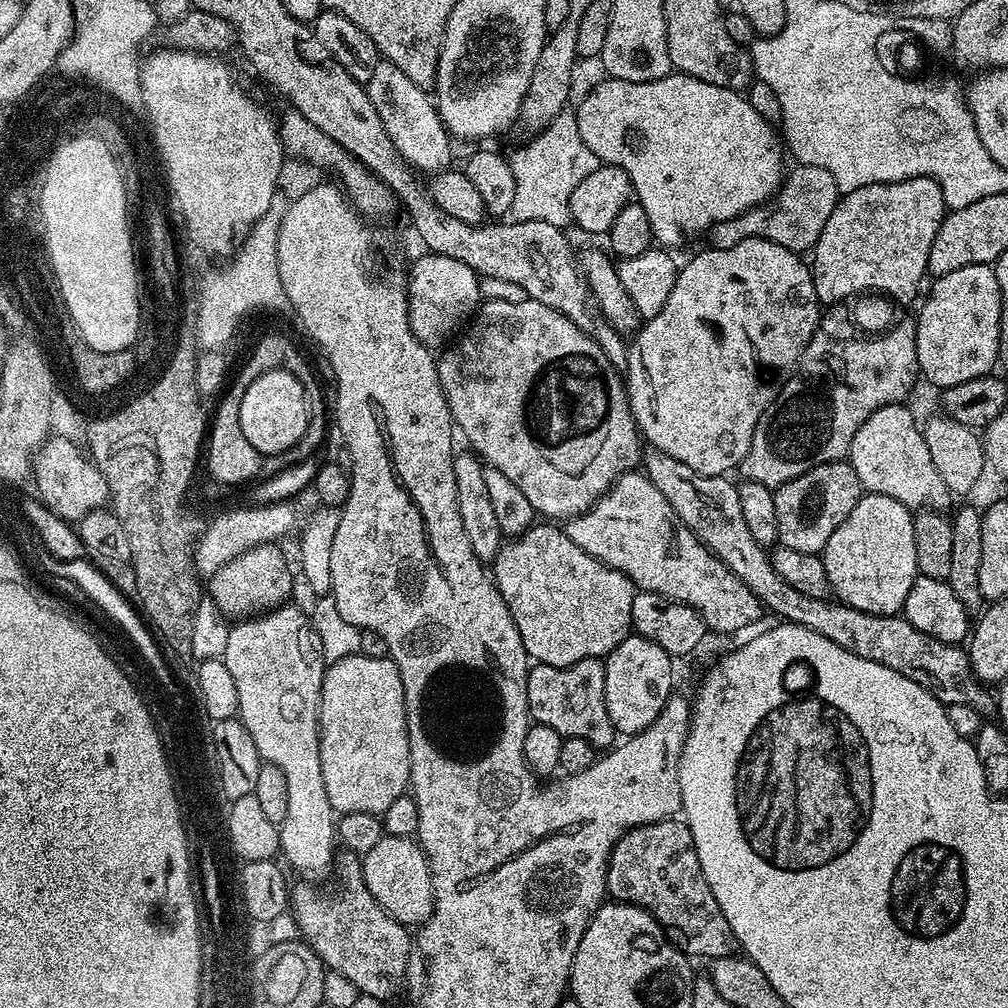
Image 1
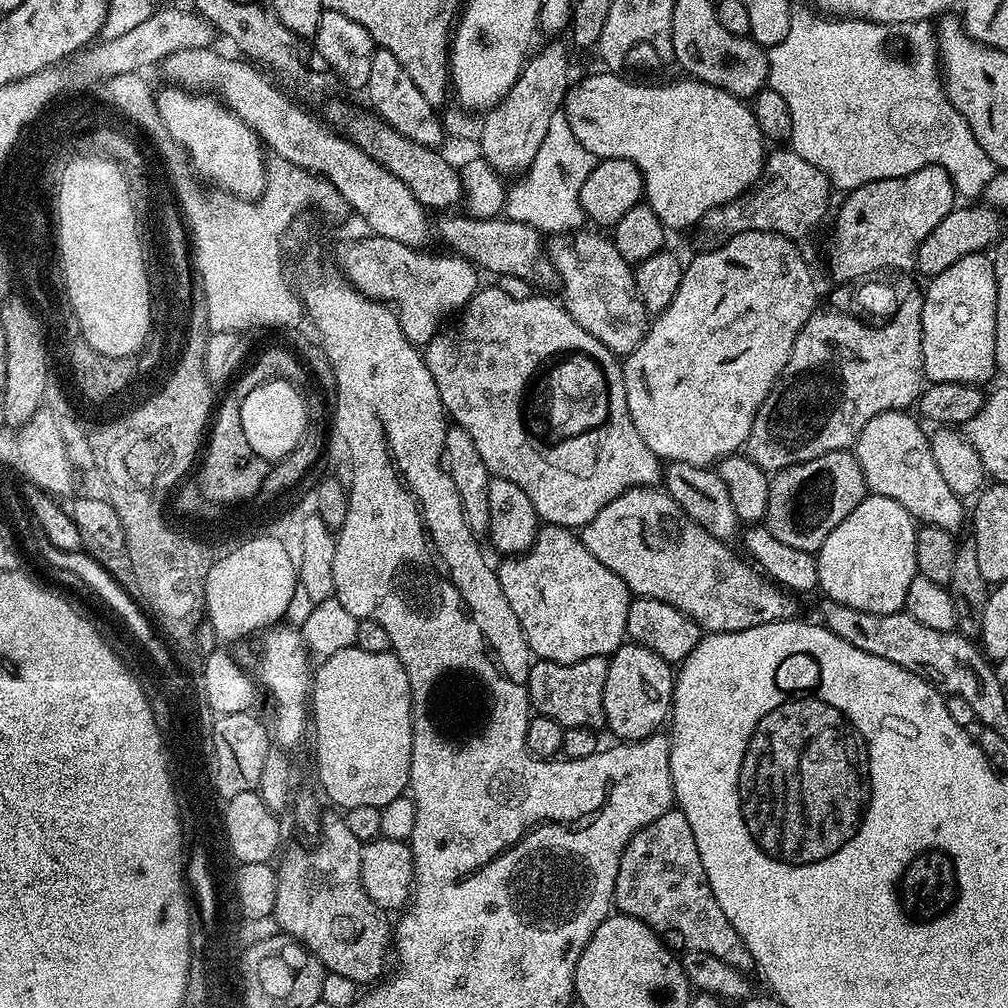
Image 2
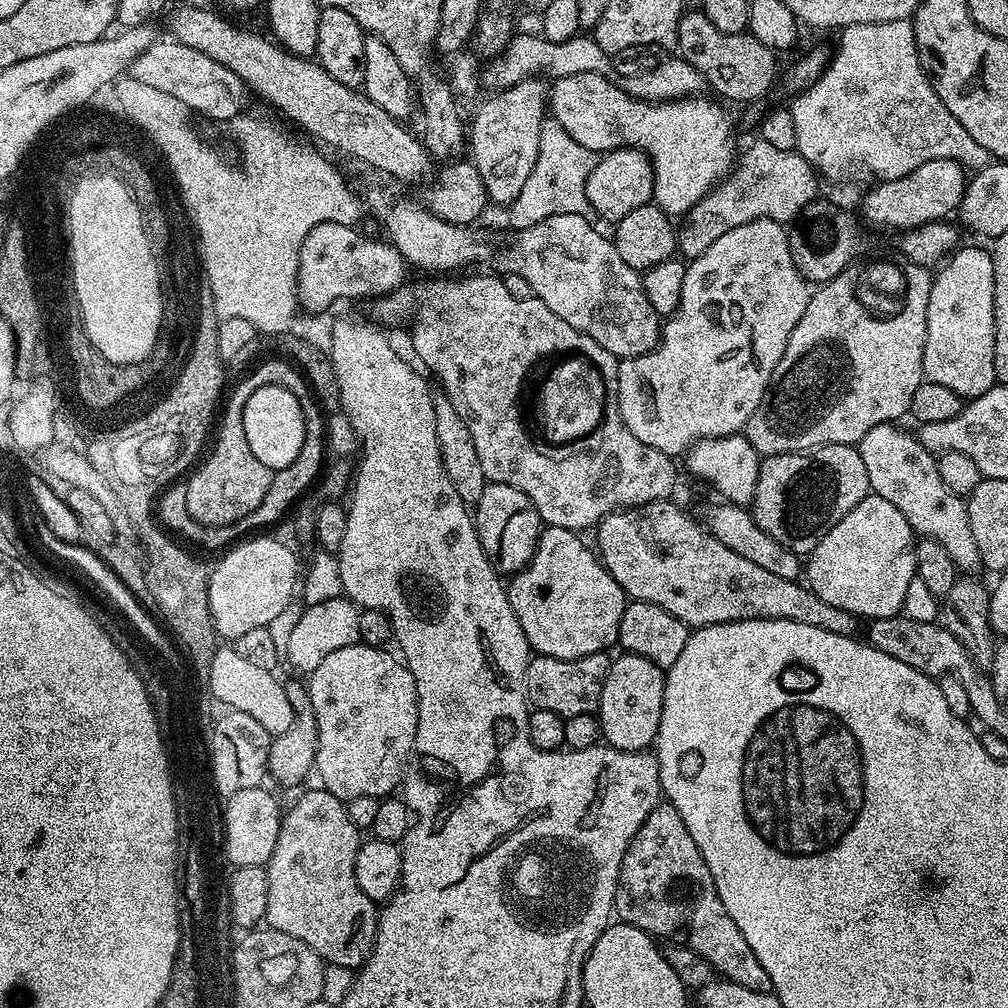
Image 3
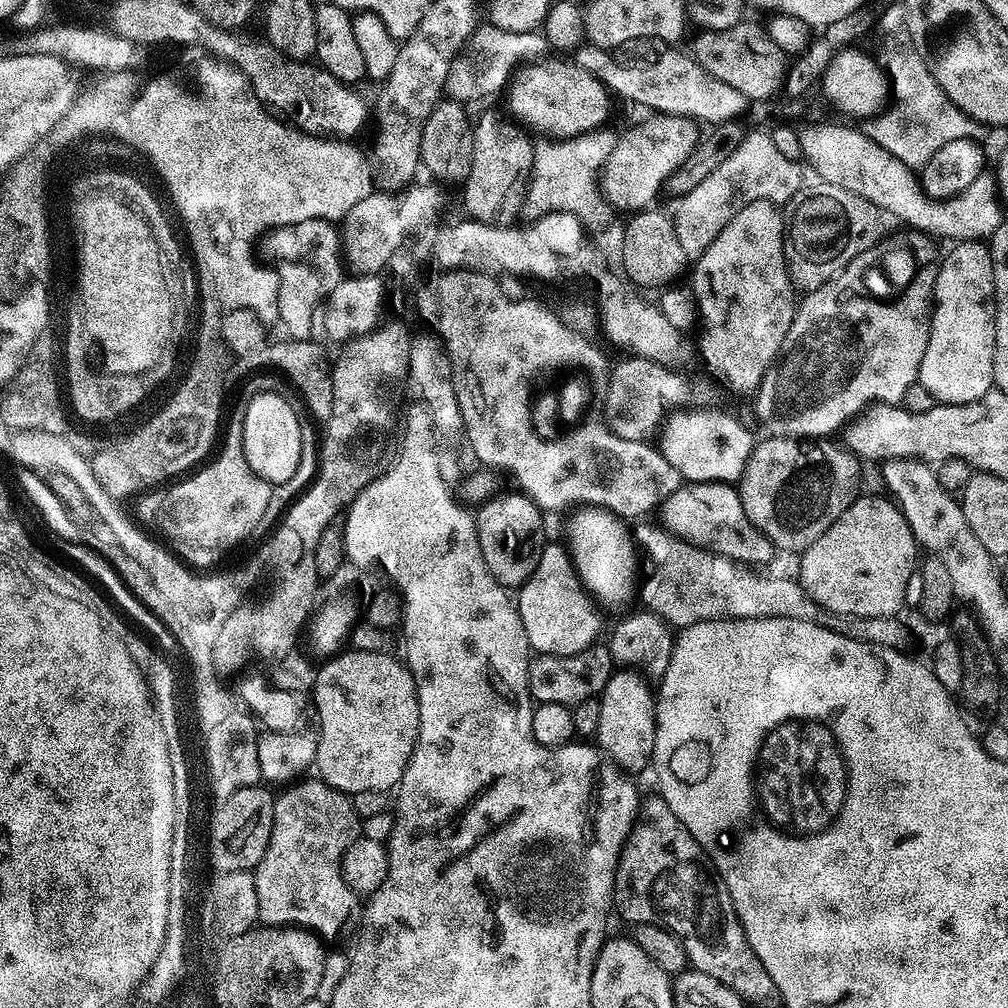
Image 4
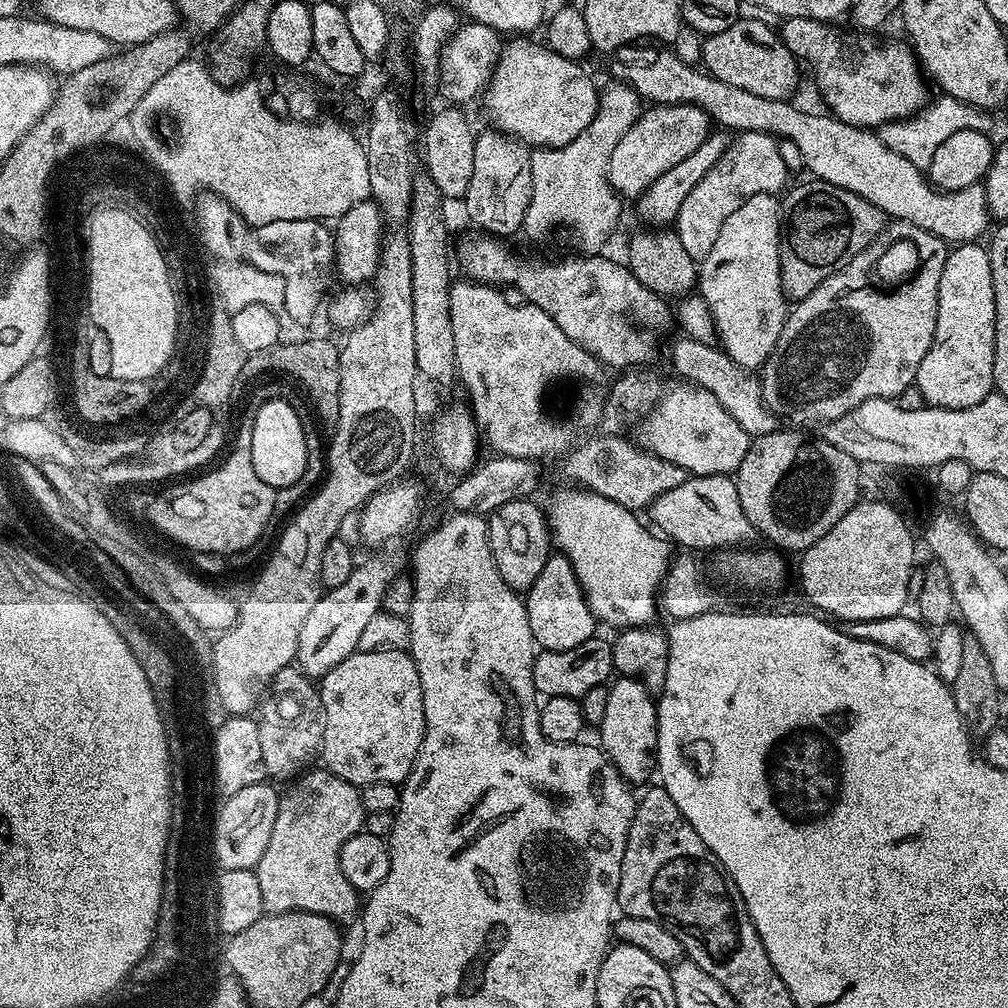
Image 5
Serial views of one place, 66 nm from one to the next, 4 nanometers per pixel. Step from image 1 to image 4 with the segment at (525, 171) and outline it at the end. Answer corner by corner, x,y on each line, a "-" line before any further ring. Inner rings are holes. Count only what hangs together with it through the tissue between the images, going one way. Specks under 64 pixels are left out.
597,130
583,136
567,138
540,138
535,141
532,153
532,179
522,209
525,221
531,222
548,212
569,212
580,219
585,229
604,228
614,217
614,209
605,203
598,191
600,167
614,150
617,133

